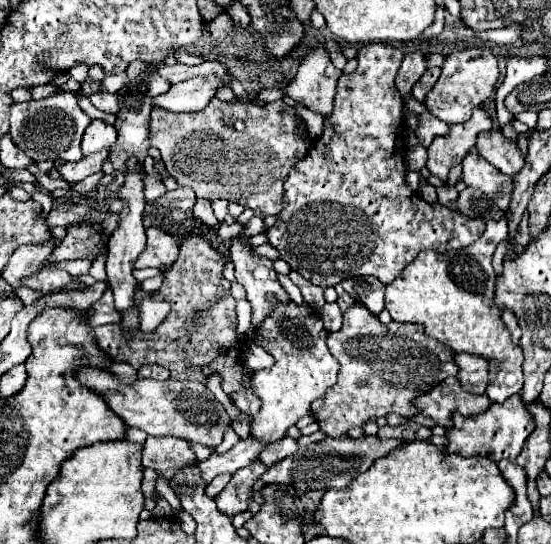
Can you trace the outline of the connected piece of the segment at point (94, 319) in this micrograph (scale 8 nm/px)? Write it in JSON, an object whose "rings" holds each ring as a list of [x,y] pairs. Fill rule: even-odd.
{"rings":[[[107,289],[103,293],[103,297],[91,307],[91,315],[89,315],[89,323],[93,327],[97,325],[105,325],[105,323],[117,323],[121,321],[121,313],[117,313],[115,305],[113,305],[113,291]]]}

